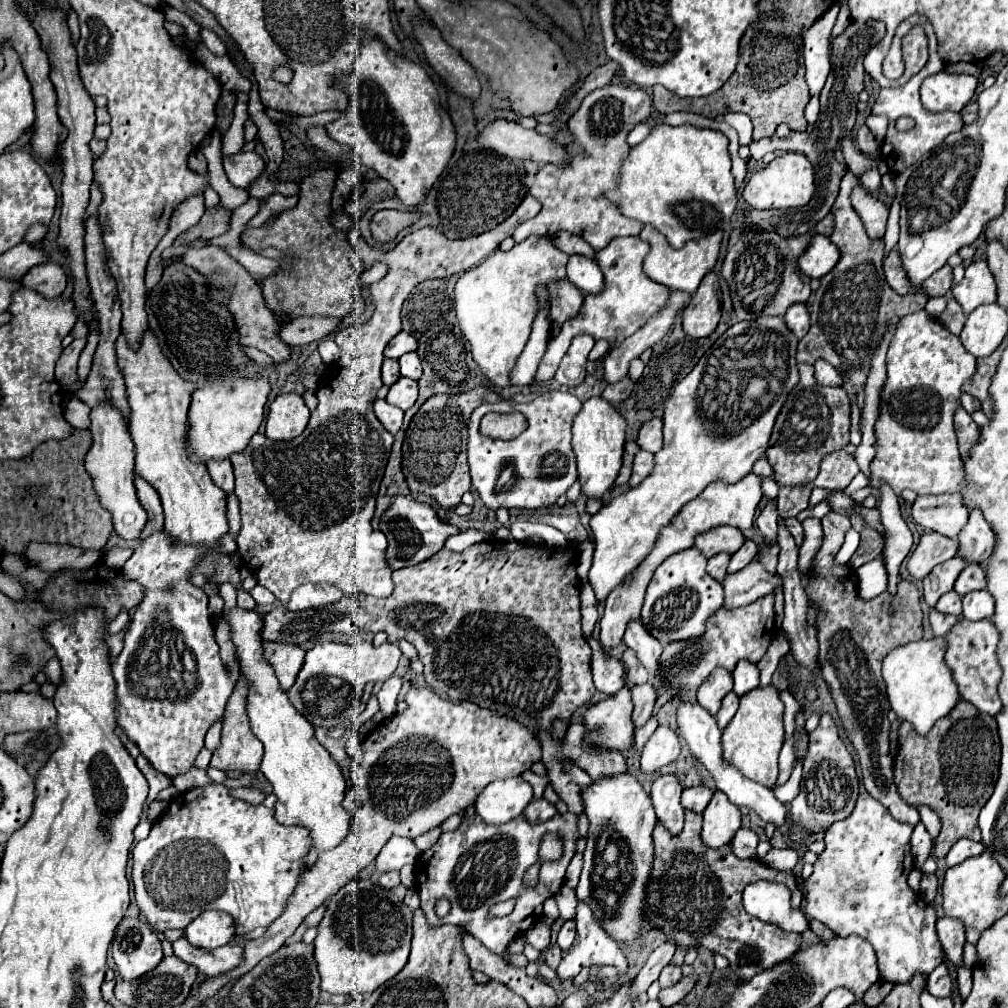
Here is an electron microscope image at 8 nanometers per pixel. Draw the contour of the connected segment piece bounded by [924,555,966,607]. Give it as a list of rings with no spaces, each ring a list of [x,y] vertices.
[[[956,555],[950,561],[944,561],[942,565],[936,565],[928,573],[928,577],[924,579],[924,599],[930,607],[934,607],[938,603],[938,599],[954,587],[954,581],[964,567],[966,567],[966,561],[962,561],[962,557]]]

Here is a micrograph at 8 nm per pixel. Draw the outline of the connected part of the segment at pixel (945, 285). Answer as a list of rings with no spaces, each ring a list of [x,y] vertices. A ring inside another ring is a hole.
[[[946,265],[942,267],[938,273],[934,273],[934,277],[930,277],[922,289],[930,295],[930,297],[936,297],[936,295],[946,295],[952,287],[952,267]]]

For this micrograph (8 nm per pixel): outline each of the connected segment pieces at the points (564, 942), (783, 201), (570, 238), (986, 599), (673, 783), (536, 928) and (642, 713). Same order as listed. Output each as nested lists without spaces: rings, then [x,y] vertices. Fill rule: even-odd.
[[[564,921],[562,929],[558,931],[556,943],[558,943],[558,947],[560,947],[562,951],[566,951],[566,949],[570,949],[570,945],[574,943],[574,937],[576,937],[576,925],[574,925],[574,921]]]
[[[784,153],[770,161],[764,169],[758,169],[744,187],[744,201],[754,209],[788,209],[804,207],[814,191],[814,169],[810,161],[800,153]]]
[[[556,233],[554,235],[554,245],[560,249],[560,251],[564,251],[564,253],[580,253],[580,255],[586,255],[586,257],[590,257],[590,259],[594,259],[594,249],[584,241],[584,239],[580,239],[580,237],[574,237],[574,235],[570,235],[570,233]]]
[[[970,591],[962,597],[962,605],[964,605],[964,617],[970,621],[978,621],[978,619],[990,619],[994,615],[994,597],[990,597],[990,593],[986,591]]]
[[[660,775],[652,783],[652,801],[656,809],[656,817],[666,825],[666,829],[676,835],[680,833],[684,825],[684,811],[680,803],[680,793],[682,793],[682,783],[676,775]]]
[[[538,921],[538,923],[534,923],[534,925],[526,931],[526,939],[528,939],[528,943],[530,943],[534,949],[542,951],[542,949],[546,949],[546,947],[550,945],[550,927],[548,927],[548,925],[542,925],[542,923]]]
[[[634,685],[632,691],[632,703],[634,703],[634,711],[632,711],[632,723],[634,727],[642,727],[654,711],[654,703],[656,703],[656,691],[654,687],[642,687],[642,685]]]

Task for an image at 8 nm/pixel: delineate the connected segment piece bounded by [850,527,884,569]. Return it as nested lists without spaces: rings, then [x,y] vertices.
[[[866,527],[860,531],[860,547],[856,549],[854,557],[850,559],[850,567],[852,569],[858,569],[860,565],[876,559],[882,555],[882,549],[884,549],[884,539],[878,531]]]

